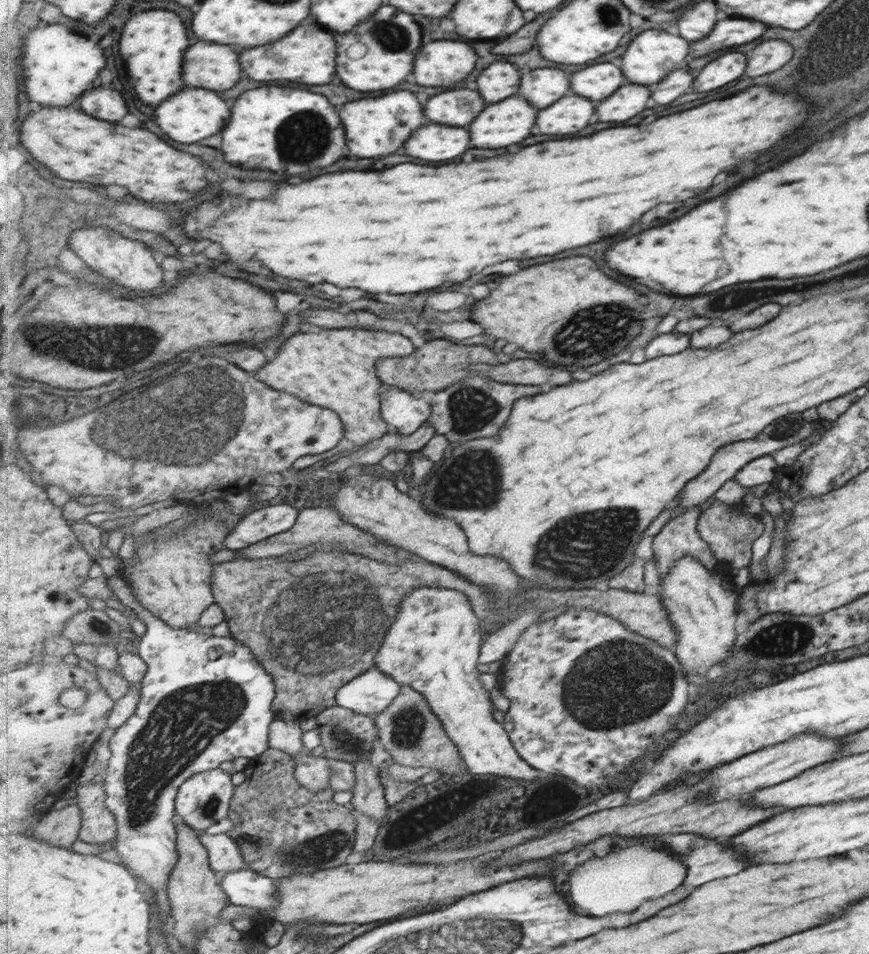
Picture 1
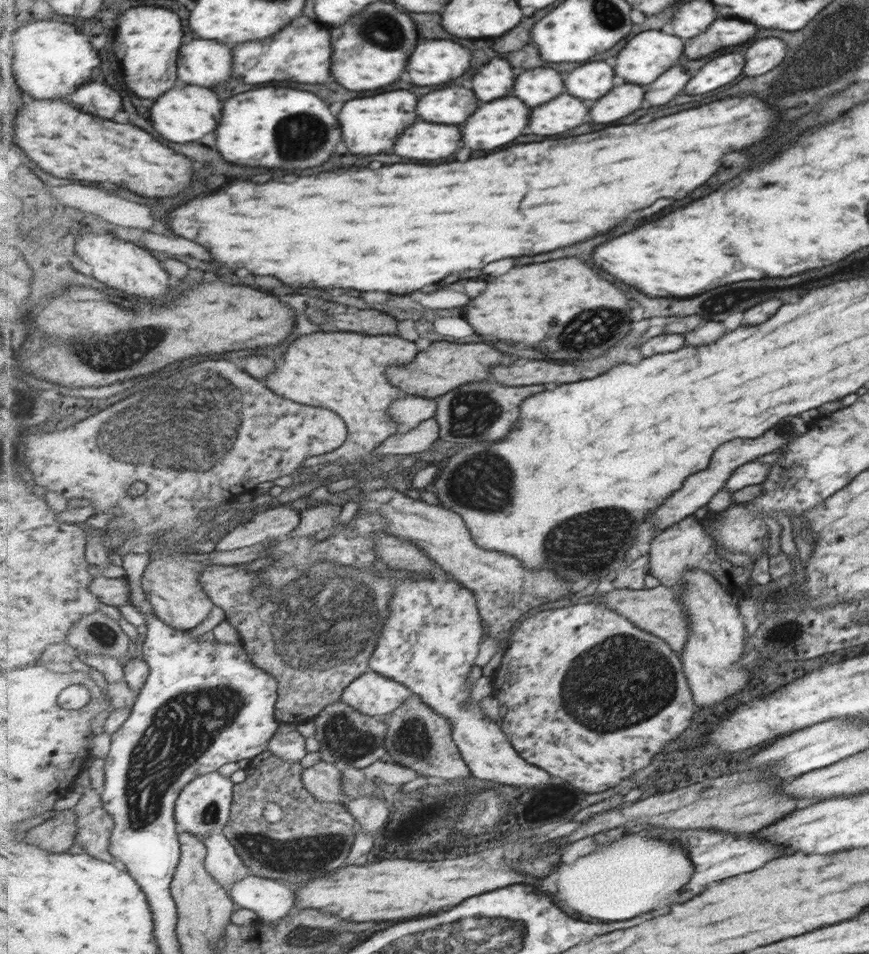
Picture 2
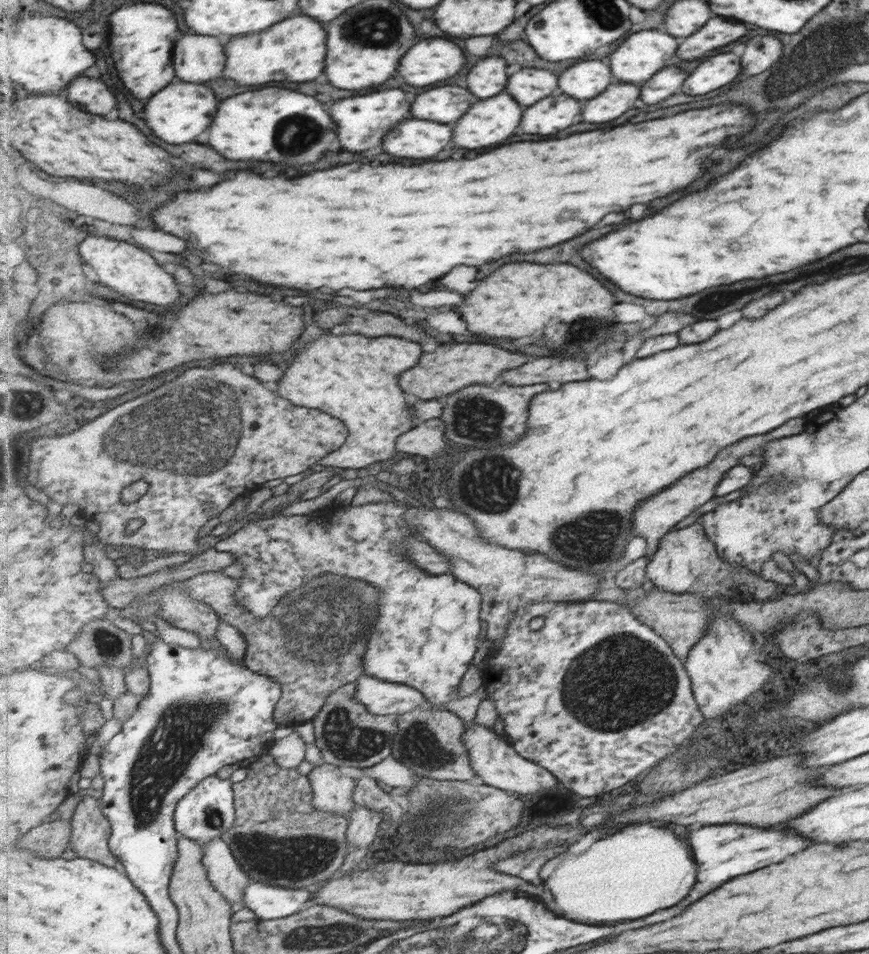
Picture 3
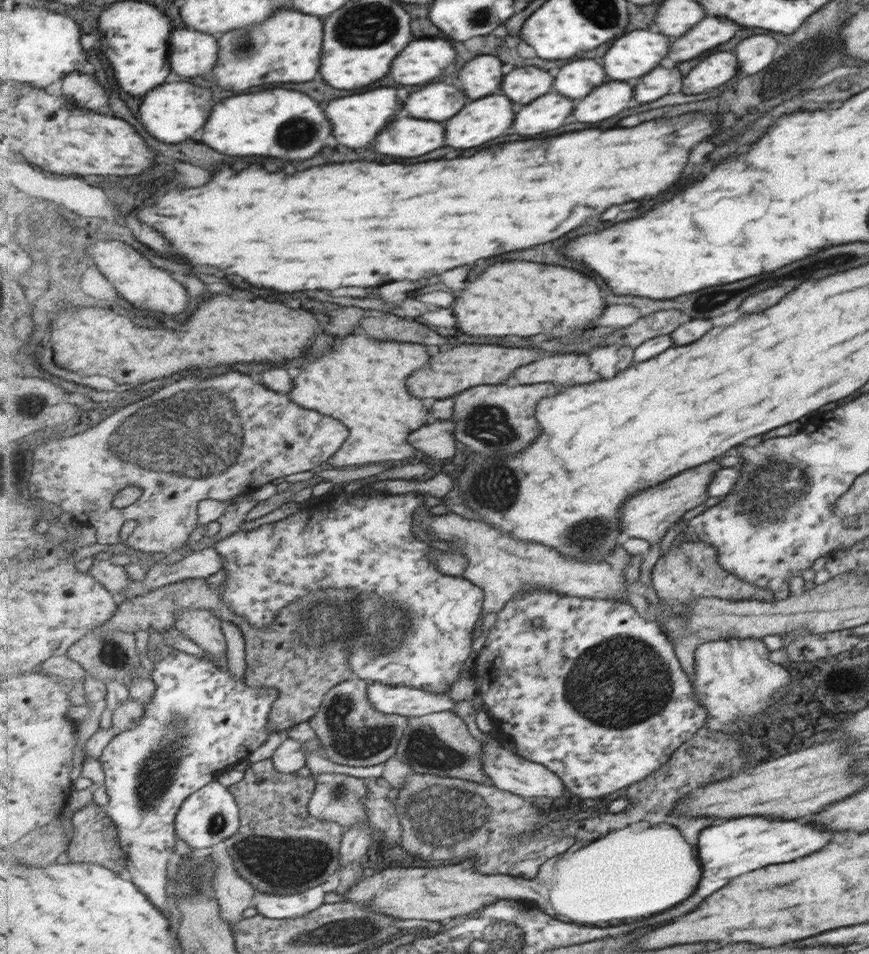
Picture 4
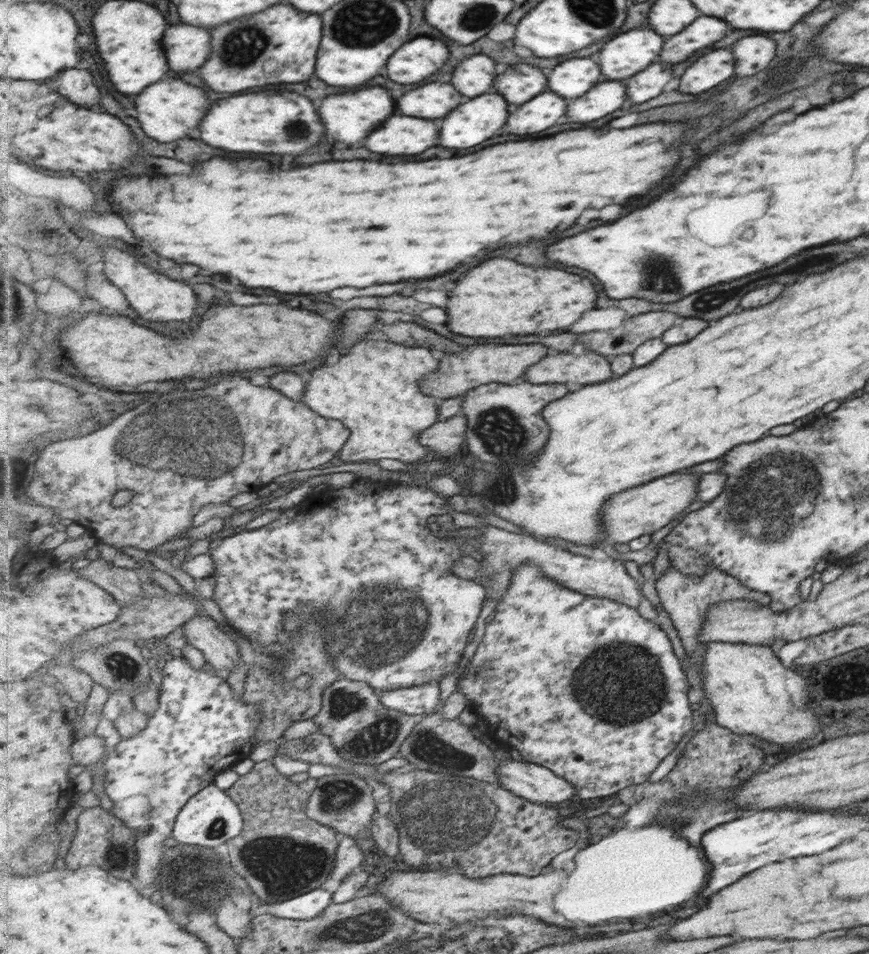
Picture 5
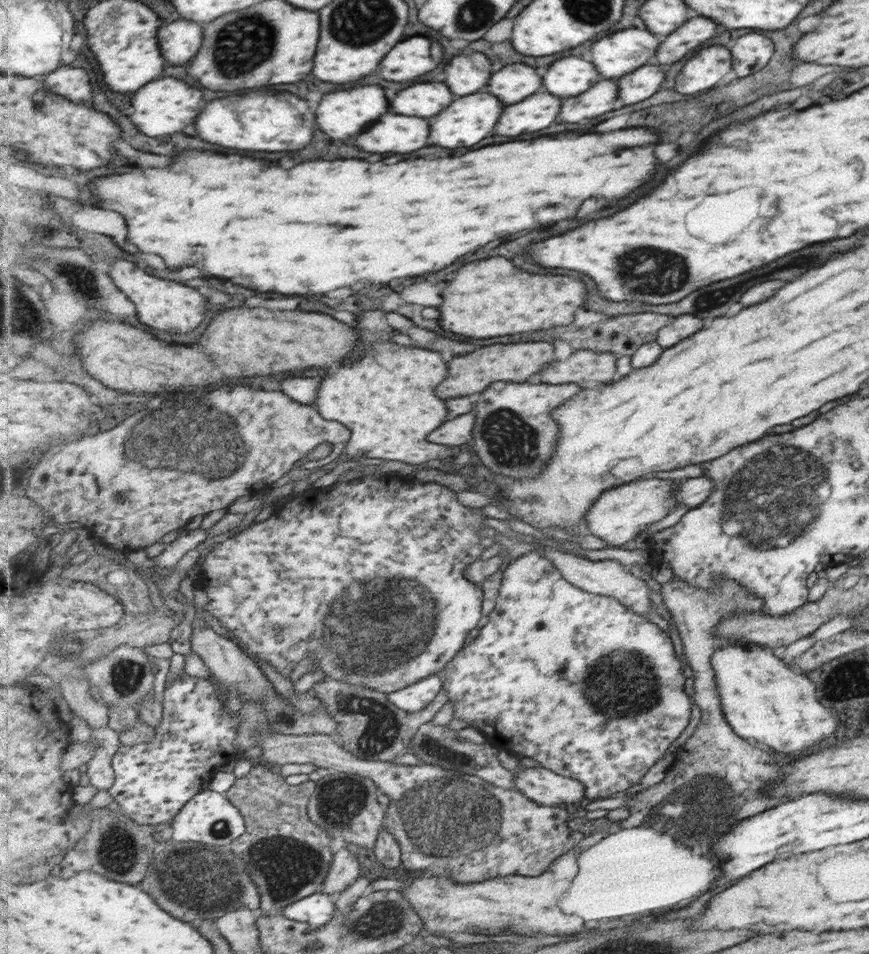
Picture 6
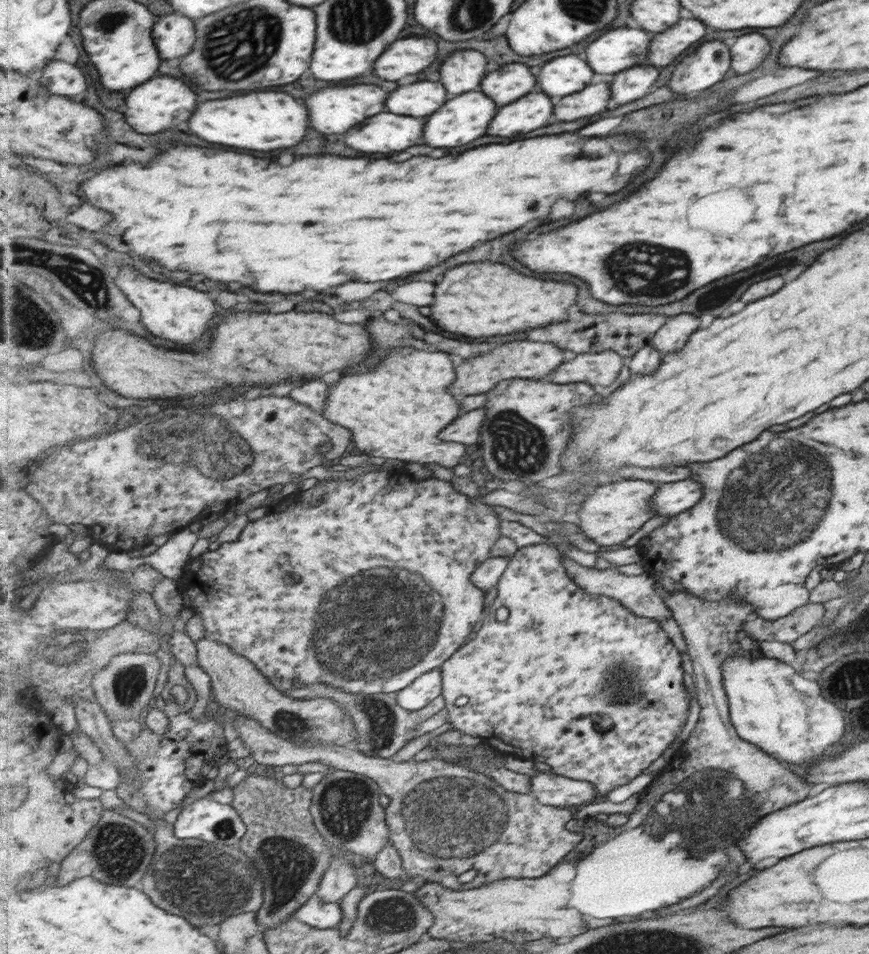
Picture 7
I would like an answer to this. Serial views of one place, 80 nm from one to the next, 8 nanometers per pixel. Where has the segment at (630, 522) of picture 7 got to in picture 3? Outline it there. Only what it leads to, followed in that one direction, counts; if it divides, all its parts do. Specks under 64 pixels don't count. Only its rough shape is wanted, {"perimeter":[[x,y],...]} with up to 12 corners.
{"perimeter":[[803,418],[727,446],[711,466],[645,500],[634,536],[652,552],[683,518],[716,495],[727,470],[769,441],[803,432]]}

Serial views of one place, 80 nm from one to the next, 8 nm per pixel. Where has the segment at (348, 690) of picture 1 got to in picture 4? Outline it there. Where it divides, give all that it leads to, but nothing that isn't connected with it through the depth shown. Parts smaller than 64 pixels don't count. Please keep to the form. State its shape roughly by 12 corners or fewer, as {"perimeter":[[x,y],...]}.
{"perimeter":[[369,682],[369,700],[385,714],[407,717],[453,711],[471,735],[475,702],[403,685]]}

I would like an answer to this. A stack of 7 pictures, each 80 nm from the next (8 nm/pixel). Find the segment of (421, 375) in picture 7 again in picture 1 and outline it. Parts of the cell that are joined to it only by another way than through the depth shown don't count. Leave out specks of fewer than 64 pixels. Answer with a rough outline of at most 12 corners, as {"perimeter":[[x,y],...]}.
{"perimeter":[[397,332],[291,336],[255,375],[334,410],[345,437],[303,470],[387,434],[378,362],[416,346]]}

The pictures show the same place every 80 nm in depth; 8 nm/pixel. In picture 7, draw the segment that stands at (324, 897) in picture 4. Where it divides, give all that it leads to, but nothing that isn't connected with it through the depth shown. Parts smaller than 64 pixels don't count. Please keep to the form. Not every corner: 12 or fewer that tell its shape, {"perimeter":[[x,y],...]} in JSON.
{"perimeter":[[318,894],[293,915],[318,929],[335,929],[343,920],[339,902]]}

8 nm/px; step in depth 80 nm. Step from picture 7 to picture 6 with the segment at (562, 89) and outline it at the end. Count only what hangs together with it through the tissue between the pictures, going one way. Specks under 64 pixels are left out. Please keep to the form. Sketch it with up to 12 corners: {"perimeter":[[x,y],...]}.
{"perimeter":[[585,58],[555,62],[545,88],[561,98],[587,92],[601,80]]}

